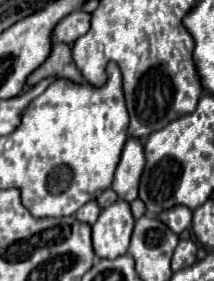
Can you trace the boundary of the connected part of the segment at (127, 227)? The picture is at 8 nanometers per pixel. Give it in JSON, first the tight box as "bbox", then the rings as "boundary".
{"bbox":[93,201,135,259],"boundary":[[[115,201],[103,209],[93,225],[93,249],[101,259],[115,259],[129,249],[135,219],[127,201]]]}

